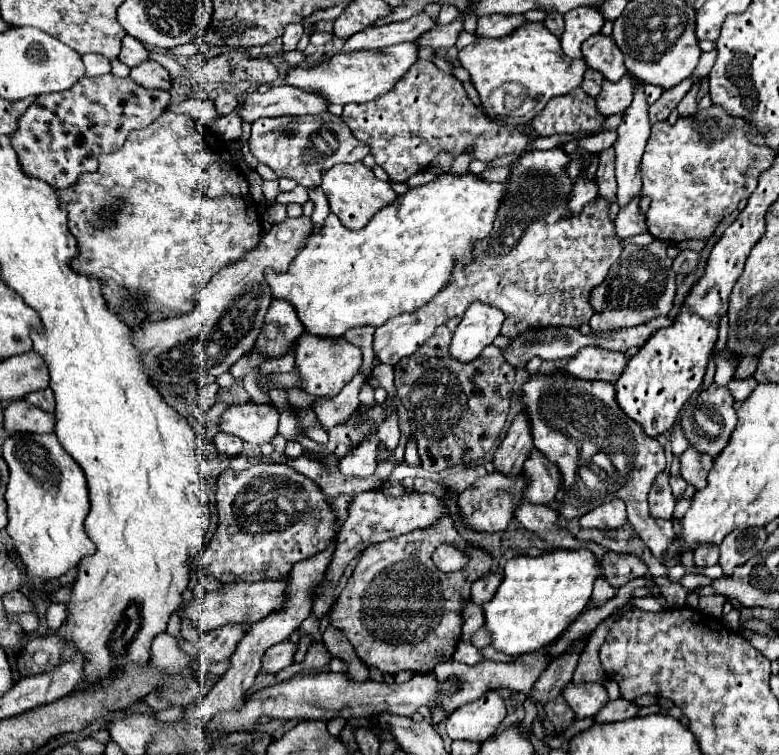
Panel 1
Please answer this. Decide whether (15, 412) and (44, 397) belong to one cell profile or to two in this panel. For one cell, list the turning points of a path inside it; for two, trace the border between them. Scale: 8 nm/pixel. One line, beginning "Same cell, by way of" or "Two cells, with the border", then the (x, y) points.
Two cells, with the border (24, 398), (28, 403), (37, 405), (55, 414)

